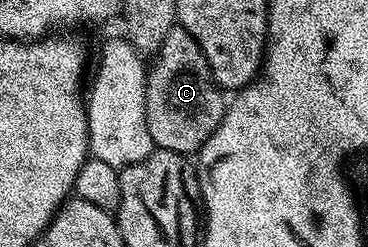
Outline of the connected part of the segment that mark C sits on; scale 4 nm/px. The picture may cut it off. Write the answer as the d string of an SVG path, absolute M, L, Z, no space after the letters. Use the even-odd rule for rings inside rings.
M181 26L171 27L166 42L153 56L154 64L149 64L146 77L148 133L152 133L155 148L187 157L202 150L202 144L218 128L228 106L222 88L210 75L208 61L201 49L191 46L190 51L185 51L174 44L190 42L190 35L183 32Z

